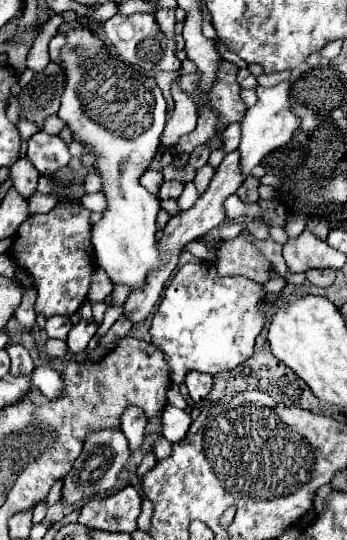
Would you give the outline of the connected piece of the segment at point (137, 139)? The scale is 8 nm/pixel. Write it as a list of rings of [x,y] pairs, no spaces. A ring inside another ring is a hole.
[[[85,26],[59,32],[55,38],[51,38],[49,58],[51,62],[63,66],[67,78],[57,116],[67,124],[73,140],[81,142],[83,146],[91,146],[91,152],[95,156],[93,166],[101,176],[103,182],[101,192],[107,198],[107,210],[103,210],[103,218],[91,228],[93,230],[91,244],[93,244],[97,266],[101,266],[107,272],[113,284],[127,284],[129,288],[141,288],[145,284],[147,272],[157,268],[161,262],[159,242],[155,236],[155,220],[157,220],[157,212],[161,210],[159,198],[149,194],[139,184],[139,178],[149,168],[149,162],[155,158],[157,148],[161,144],[161,134],[167,120],[165,98],[161,96],[161,90],[153,78],[147,78],[145,74],[133,70],[125,62],[113,58],[105,42]]]

